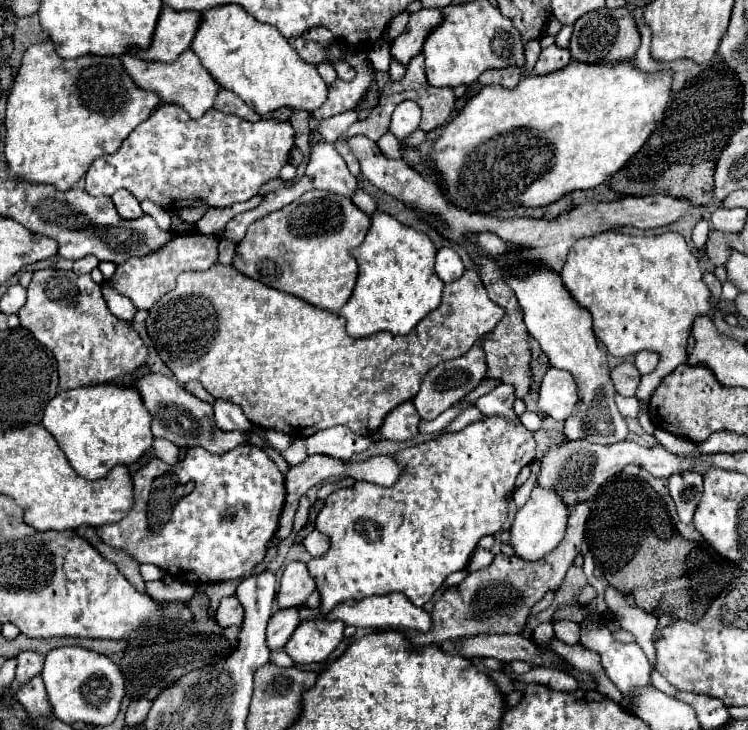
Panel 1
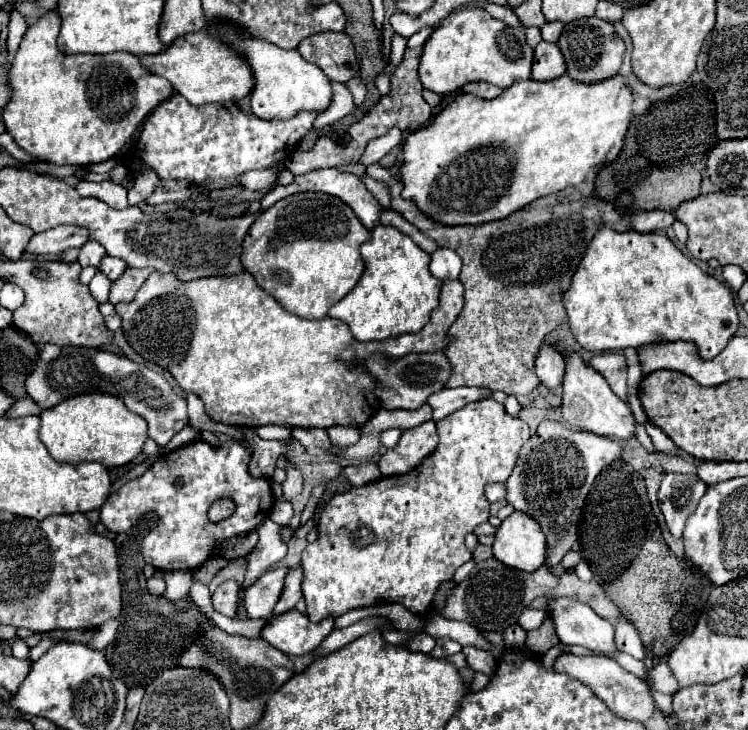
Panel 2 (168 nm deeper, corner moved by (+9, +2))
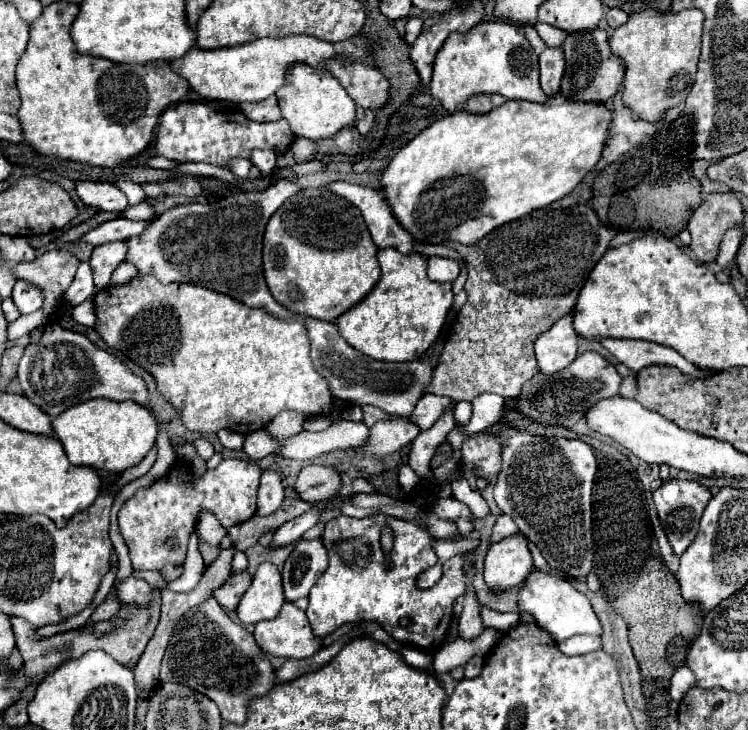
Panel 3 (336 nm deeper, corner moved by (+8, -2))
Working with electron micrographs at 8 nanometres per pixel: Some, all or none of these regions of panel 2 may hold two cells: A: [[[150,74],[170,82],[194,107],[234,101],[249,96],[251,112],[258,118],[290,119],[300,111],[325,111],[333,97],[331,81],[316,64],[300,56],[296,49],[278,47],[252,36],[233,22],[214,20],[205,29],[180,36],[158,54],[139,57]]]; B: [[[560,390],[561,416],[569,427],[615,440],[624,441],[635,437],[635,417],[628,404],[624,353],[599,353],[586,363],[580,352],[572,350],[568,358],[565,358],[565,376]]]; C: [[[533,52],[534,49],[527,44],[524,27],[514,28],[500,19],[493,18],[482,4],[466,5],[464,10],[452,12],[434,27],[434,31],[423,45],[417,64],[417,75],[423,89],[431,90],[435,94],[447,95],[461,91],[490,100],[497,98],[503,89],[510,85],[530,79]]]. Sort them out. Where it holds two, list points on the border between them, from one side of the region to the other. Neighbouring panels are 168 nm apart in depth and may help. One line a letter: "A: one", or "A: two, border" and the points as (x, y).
A: two, border (205, 29), (212, 37), (233, 49), (245, 62), (253, 82), (249, 95)
B: two, border (588, 363), (608, 384), (628, 405)
C: two, border (503, 88), (484, 80), (477, 80), (467, 82), (460, 90)

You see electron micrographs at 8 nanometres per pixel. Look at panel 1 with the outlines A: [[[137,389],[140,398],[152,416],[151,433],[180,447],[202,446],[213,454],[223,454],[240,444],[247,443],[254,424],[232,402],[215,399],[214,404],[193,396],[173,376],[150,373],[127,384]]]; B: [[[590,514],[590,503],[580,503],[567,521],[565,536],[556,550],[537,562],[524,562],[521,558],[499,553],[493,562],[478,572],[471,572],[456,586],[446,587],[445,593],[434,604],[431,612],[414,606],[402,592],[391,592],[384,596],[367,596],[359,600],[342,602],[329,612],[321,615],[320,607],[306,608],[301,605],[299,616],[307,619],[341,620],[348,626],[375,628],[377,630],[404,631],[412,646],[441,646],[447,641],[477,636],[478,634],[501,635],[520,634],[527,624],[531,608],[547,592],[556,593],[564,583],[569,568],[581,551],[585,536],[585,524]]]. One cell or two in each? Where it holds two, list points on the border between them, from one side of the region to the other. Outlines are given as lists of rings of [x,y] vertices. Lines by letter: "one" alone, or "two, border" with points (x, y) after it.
A: two, border (212, 405), (214, 421), (221, 430), (238, 429), (247, 433)
B: two, border (430, 612), (431, 624), (427, 631), (403, 630)

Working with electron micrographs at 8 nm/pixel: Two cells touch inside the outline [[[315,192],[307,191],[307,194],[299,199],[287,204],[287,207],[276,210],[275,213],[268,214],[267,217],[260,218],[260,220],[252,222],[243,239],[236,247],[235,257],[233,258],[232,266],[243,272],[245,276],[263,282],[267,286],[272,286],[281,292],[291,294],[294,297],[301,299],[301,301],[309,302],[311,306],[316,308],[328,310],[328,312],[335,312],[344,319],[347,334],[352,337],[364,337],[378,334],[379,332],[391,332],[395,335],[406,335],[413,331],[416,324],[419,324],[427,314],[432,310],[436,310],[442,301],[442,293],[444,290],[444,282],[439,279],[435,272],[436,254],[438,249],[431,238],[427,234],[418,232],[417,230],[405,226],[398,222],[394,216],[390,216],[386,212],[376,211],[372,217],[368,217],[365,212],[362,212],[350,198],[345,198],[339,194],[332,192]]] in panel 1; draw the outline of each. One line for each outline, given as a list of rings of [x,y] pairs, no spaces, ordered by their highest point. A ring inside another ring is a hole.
[[[307,191],[287,207],[252,222],[236,247],[232,266],[245,276],[291,294],[311,306],[338,313],[353,295],[358,278],[358,264],[352,251],[365,240],[371,217],[362,212],[350,198],[332,192]]]
[[[376,211],[365,240],[352,251],[358,264],[358,278],[352,298],[338,315],[344,319],[347,334],[364,337],[391,332],[406,335],[442,301],[444,282],[435,272],[438,249],[427,234],[405,226],[394,216]]]

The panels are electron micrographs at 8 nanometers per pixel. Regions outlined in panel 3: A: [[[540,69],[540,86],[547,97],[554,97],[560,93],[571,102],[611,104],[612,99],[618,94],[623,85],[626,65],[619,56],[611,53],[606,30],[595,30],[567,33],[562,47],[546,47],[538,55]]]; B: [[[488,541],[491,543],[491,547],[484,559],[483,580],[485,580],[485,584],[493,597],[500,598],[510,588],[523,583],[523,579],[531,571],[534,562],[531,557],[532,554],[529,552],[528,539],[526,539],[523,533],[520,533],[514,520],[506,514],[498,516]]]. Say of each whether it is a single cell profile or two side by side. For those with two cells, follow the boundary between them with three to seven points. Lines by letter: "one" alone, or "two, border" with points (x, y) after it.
A: two, border (562, 46), (565, 66), (560, 79), (560, 92)
B: two, border (520, 533), (508, 535), (491, 544)

